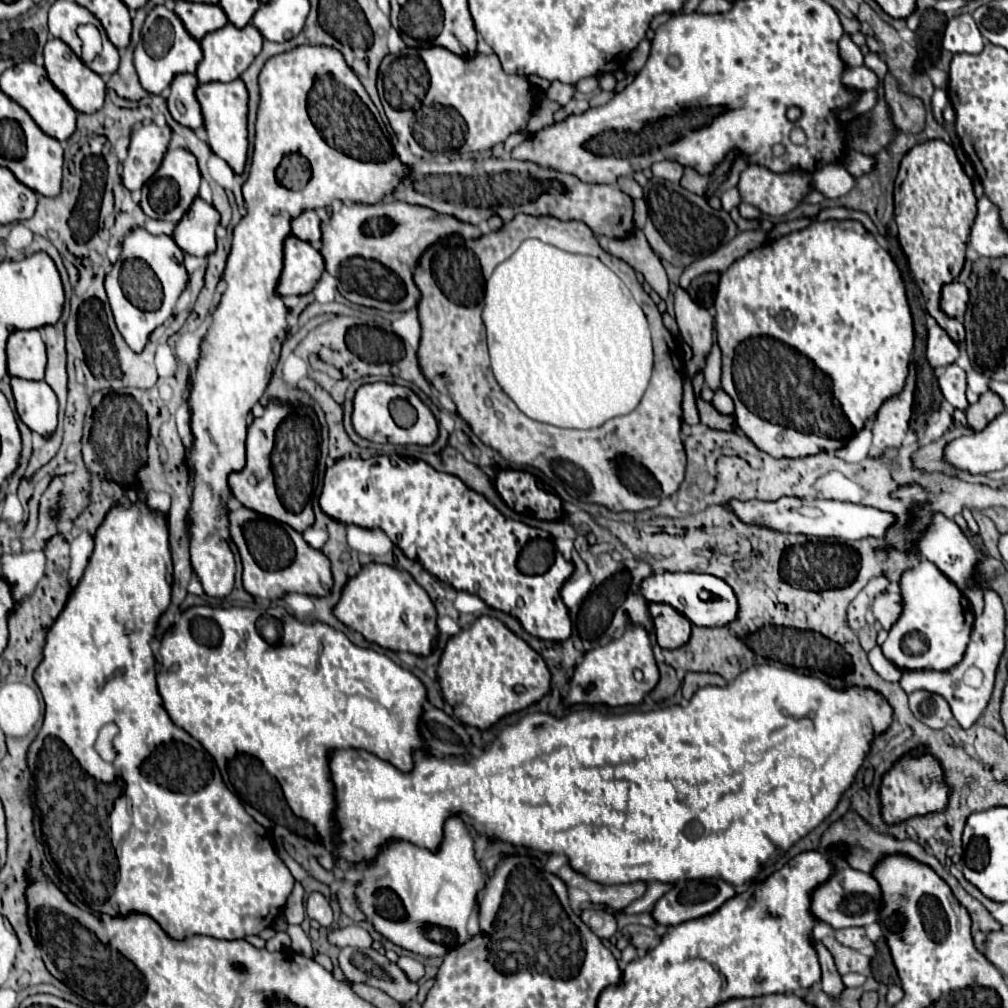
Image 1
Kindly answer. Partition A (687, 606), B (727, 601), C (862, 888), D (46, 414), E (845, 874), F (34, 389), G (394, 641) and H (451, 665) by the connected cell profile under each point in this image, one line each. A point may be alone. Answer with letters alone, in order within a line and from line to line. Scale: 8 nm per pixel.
A B
C E
D F
G
H

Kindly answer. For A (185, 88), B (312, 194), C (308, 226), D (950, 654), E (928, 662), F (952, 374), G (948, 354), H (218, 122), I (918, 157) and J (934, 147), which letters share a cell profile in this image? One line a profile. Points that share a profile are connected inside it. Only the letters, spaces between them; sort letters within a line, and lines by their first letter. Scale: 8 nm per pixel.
A
B
C
D E
F
G
H
I J

